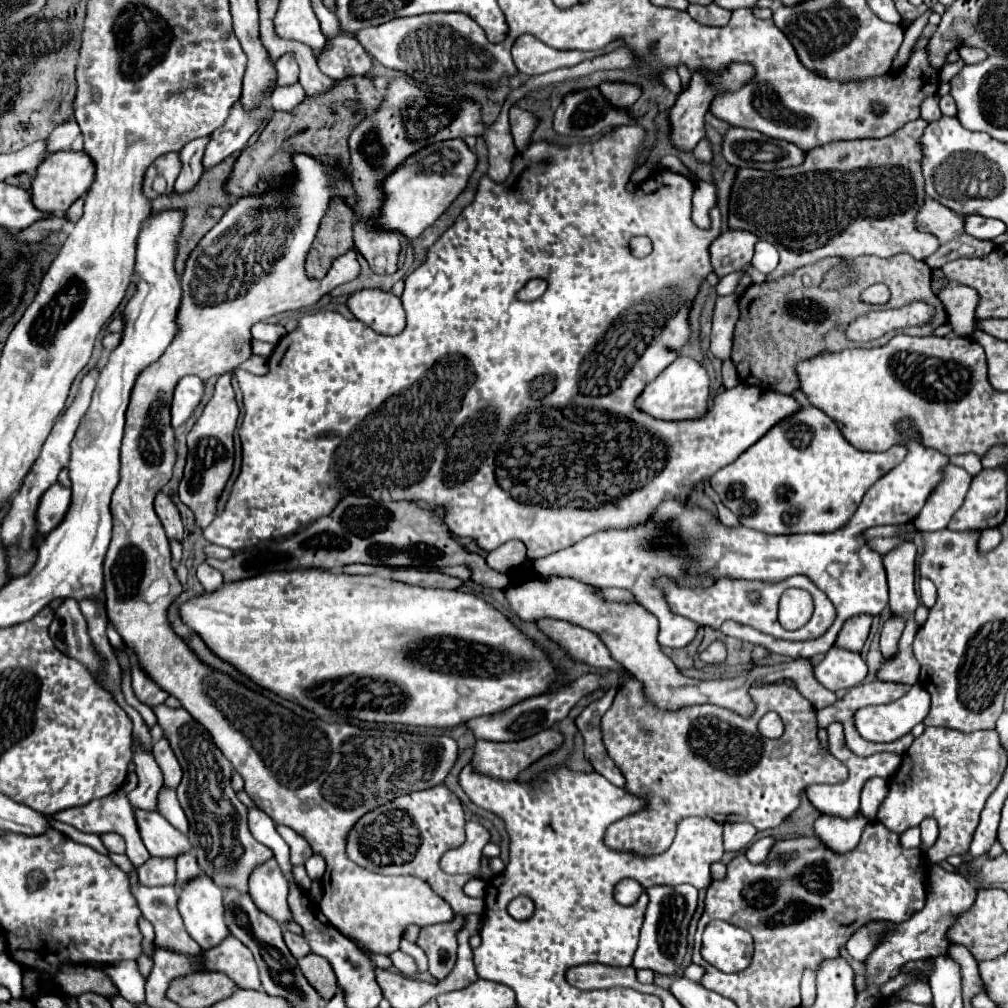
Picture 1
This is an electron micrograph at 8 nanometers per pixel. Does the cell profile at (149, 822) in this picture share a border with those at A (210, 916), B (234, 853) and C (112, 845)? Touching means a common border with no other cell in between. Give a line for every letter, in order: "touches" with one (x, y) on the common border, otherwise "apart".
A: apart
B: touches (189, 841)
C: apart

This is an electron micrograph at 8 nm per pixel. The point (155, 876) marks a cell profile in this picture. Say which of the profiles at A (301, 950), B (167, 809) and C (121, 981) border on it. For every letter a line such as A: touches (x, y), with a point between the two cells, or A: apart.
A: apart
B: apart
C: apart

